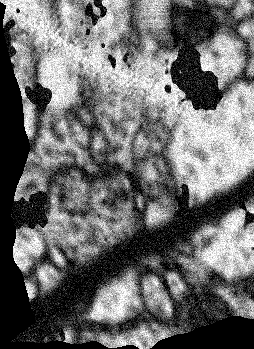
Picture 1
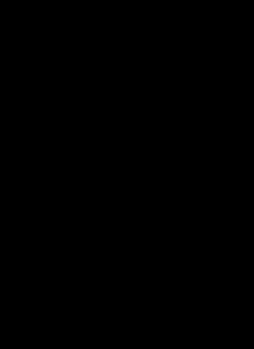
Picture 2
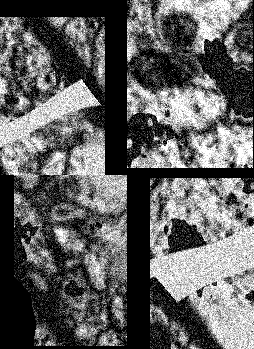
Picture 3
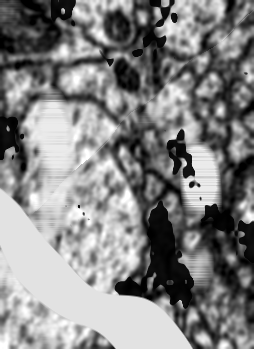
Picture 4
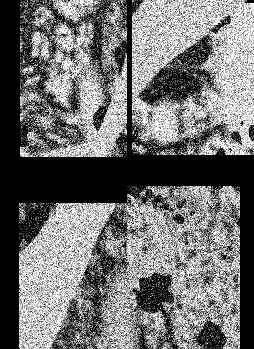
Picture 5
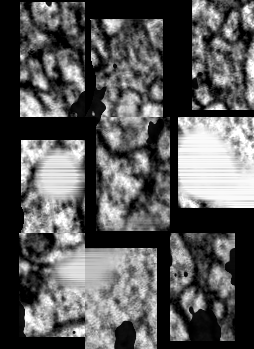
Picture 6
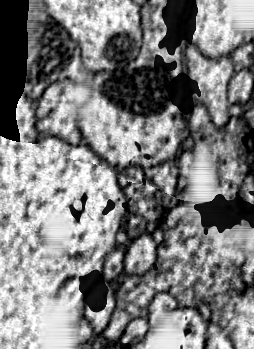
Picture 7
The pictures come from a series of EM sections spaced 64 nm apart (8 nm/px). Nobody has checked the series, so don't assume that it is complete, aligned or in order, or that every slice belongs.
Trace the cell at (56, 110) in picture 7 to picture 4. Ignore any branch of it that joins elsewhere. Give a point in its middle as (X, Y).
(20, 84)

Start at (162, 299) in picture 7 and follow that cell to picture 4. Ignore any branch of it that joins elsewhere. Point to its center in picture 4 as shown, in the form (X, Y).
(202, 338)

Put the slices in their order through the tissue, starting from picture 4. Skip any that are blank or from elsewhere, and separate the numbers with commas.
4, 6, 5, 3, 1, 7

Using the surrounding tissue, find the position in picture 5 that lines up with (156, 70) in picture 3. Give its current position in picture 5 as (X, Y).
(161, 86)

